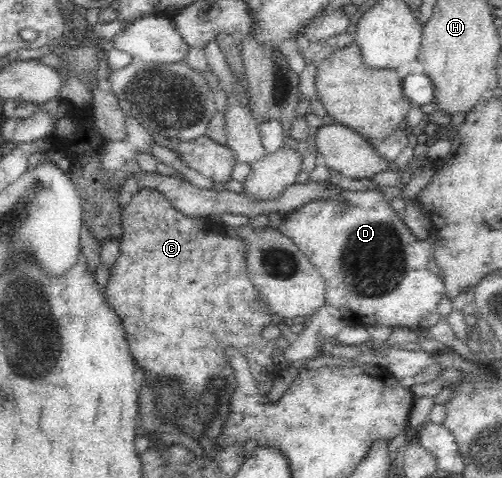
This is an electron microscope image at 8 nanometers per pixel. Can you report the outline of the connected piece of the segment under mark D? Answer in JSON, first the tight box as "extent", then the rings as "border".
{"extent":[276,187,445,332],"border":[[[378,187],[365,190],[340,189],[340,199],[312,199],[294,211],[287,212],[276,229],[290,238],[326,282],[325,303],[340,311],[352,311],[352,323],[408,328],[420,332],[431,328],[442,318],[436,306],[445,294],[445,282],[440,275],[428,269],[432,259],[431,238],[420,239],[412,234],[402,215],[384,198]]]}

